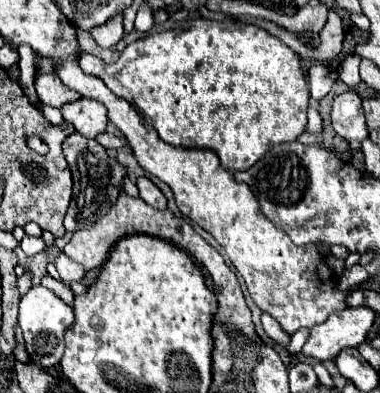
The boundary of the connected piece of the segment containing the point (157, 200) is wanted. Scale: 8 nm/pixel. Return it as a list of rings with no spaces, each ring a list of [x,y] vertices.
[[[147,177],[137,179],[137,189],[139,189],[139,197],[143,197],[143,201],[153,205],[155,209],[165,209],[167,207],[165,195]]]

